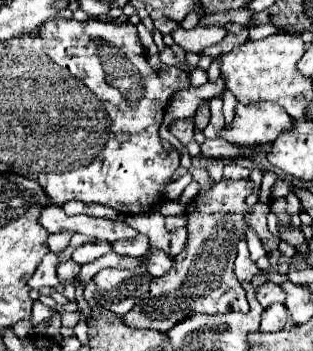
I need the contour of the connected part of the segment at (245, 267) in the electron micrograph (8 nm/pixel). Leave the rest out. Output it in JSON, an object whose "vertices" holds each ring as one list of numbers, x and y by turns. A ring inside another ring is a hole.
{"vertices":[[242,239,242,241,238,243,236,249,238,249,238,257,236,257,236,265,234,265,234,269,236,269,236,277,238,277,240,283,244,283,244,281,252,281,252,277,256,277,256,275,260,273,260,269,256,267,256,263,250,261,250,253,248,253,246,241]]}

